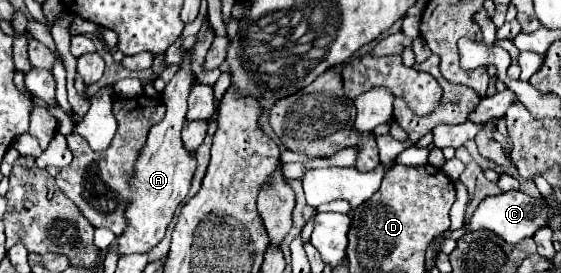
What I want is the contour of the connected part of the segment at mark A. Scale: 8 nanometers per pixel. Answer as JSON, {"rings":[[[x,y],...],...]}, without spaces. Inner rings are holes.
{"rings":[[[193,48],[185,50],[179,70],[175,72],[173,80],[165,86],[161,100],[167,106],[167,114],[159,124],[155,124],[149,130],[147,144],[141,150],[141,156],[135,164],[135,178],[131,180],[135,194],[125,212],[129,228],[117,238],[121,256],[131,252],[149,252],[153,246],[157,246],[163,240],[177,206],[187,198],[187,192],[191,188],[191,180],[197,168],[197,154],[193,150],[187,150],[181,140],[181,130],[187,122],[187,94],[195,84],[195,76],[191,72],[191,54]]]}

